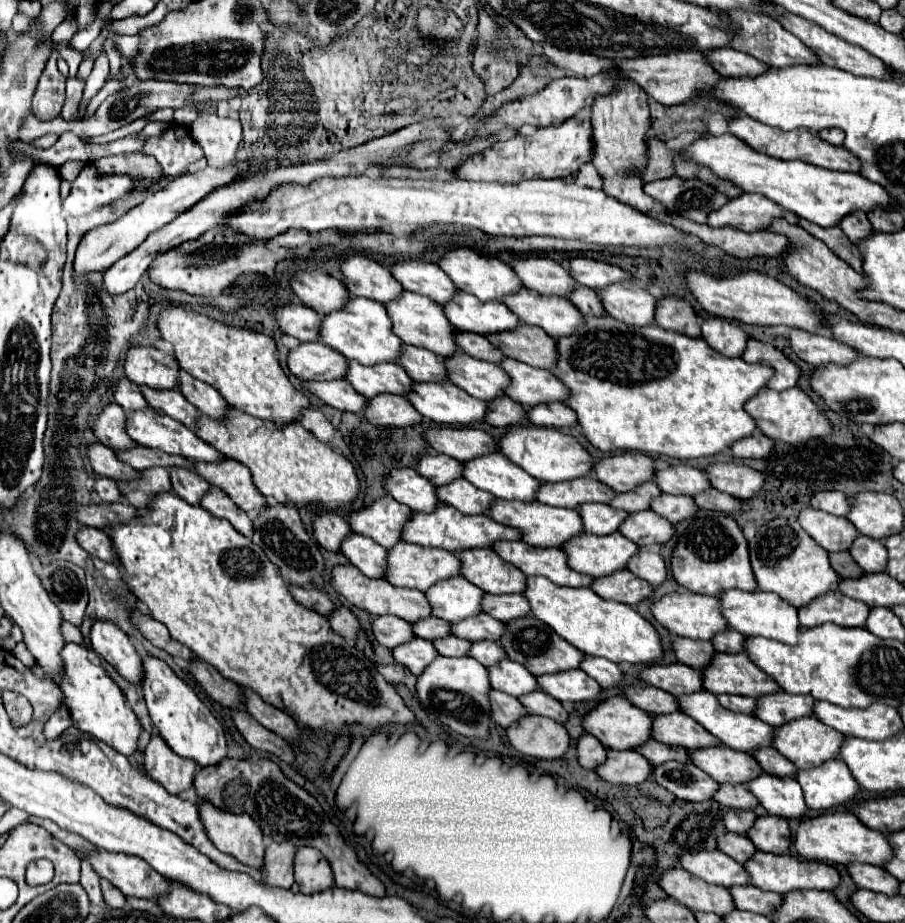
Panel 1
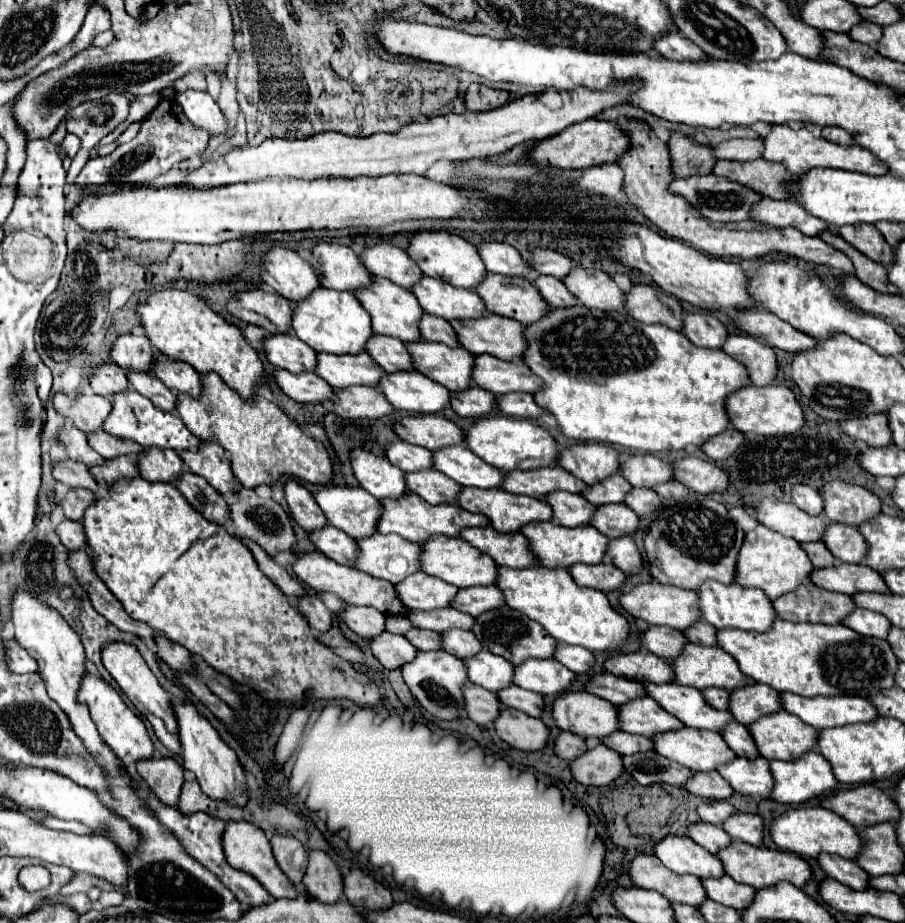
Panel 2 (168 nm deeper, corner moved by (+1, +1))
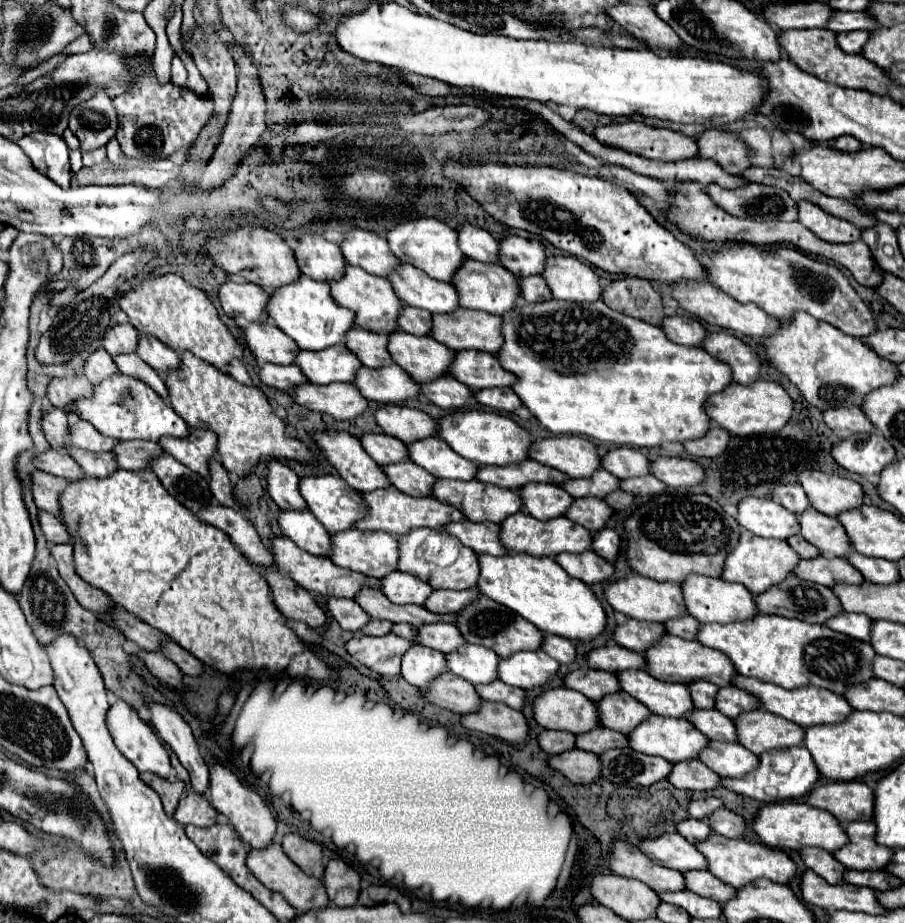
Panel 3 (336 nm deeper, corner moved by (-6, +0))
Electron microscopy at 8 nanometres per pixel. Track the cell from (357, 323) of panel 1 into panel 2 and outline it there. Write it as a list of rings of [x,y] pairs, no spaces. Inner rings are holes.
[[[329,288],[315,290],[307,300],[295,304],[293,322],[295,334],[309,344],[315,352],[331,352],[331,354],[359,354],[365,352],[365,342],[373,336],[369,312],[363,310],[361,302],[353,292],[337,292]]]

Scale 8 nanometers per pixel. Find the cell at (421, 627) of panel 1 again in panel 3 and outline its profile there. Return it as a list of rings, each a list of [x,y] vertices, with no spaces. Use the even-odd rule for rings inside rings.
[[[370,619],[370,621],[364,625],[364,629],[360,629],[360,633],[364,633],[364,635],[386,635],[386,633],[390,633],[390,627],[392,627],[390,621]]]

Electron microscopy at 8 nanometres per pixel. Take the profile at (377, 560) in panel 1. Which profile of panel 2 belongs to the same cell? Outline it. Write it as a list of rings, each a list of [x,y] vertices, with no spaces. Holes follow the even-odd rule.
[[[325,526],[323,530],[311,532],[309,538],[327,558],[343,566],[353,566],[353,562],[357,562],[357,540],[349,538],[349,534],[337,530],[335,526]]]

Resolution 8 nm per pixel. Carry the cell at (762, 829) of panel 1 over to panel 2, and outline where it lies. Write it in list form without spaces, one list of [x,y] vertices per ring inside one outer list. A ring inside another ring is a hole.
[[[735,814],[723,824],[723,830],[733,840],[743,840],[753,846],[763,844],[763,818],[757,814]]]

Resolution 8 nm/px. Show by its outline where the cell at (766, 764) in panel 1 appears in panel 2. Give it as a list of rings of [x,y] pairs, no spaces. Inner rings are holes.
[[[733,722],[731,726],[727,726],[723,732],[721,732],[721,736],[725,738],[725,742],[729,744],[729,748],[737,754],[737,756],[741,756],[741,758],[759,758],[761,754],[759,754],[759,750],[757,750],[757,746],[755,746],[755,742],[753,742],[753,736],[749,734],[749,730],[747,730],[747,726],[741,726],[739,722]]]

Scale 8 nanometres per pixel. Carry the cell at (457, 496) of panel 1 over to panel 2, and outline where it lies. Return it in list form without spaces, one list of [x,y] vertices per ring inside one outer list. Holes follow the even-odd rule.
[[[423,470],[423,472],[409,472],[407,476],[407,486],[411,492],[419,494],[423,500],[429,504],[439,504],[439,502],[457,502],[463,486],[457,486],[451,478],[445,478],[439,470]]]

